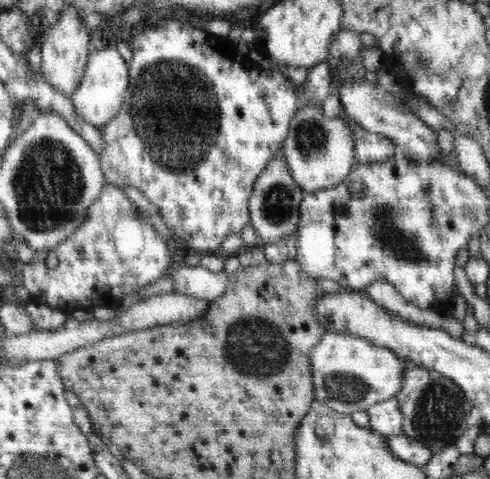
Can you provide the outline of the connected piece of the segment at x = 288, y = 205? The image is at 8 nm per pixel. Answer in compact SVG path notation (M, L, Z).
M281 148L281 151L275 155L275 159L271 159L262 174L257 177L249 198L250 222L259 243L271 243L286 239L298 231L302 199L303 190L295 184L284 157L284 150Z

